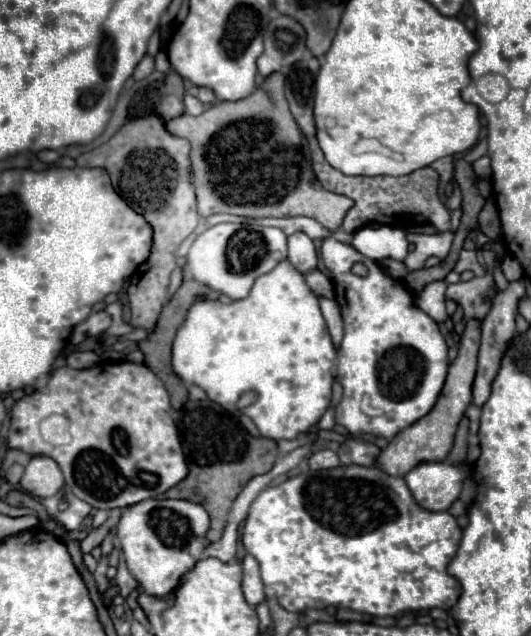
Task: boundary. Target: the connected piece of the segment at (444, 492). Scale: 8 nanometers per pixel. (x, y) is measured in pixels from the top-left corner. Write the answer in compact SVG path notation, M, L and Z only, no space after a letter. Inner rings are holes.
M422 462L412 468L404 480L414 500L430 512L446 512L460 496L464 468L446 462Z

